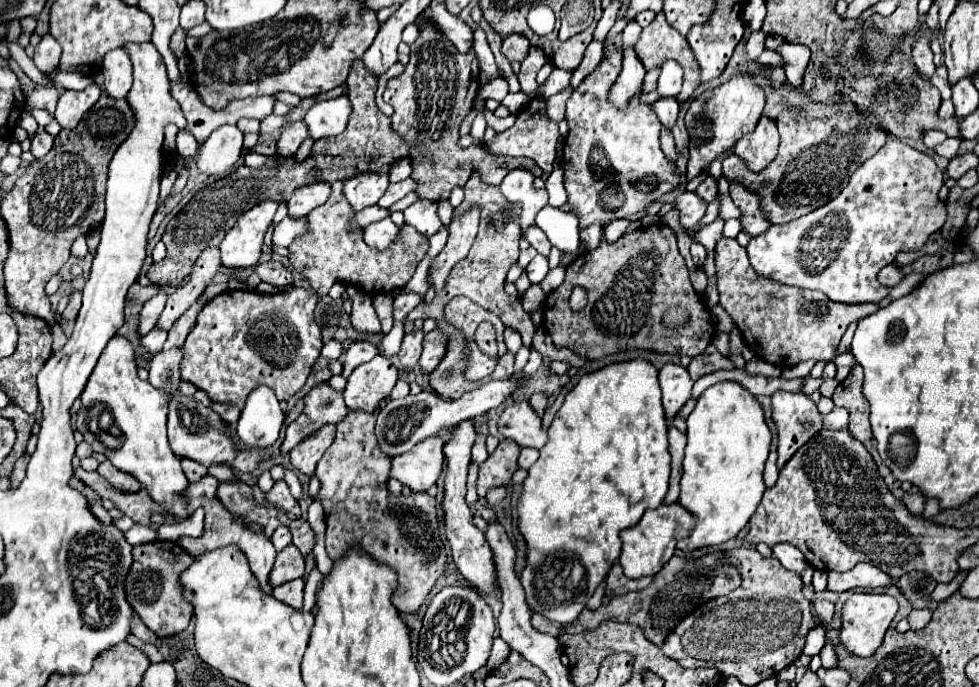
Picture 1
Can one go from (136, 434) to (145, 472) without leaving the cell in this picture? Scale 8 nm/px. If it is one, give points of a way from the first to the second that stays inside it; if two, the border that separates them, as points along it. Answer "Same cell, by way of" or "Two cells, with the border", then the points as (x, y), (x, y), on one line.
Same cell, by way of (145, 453)

